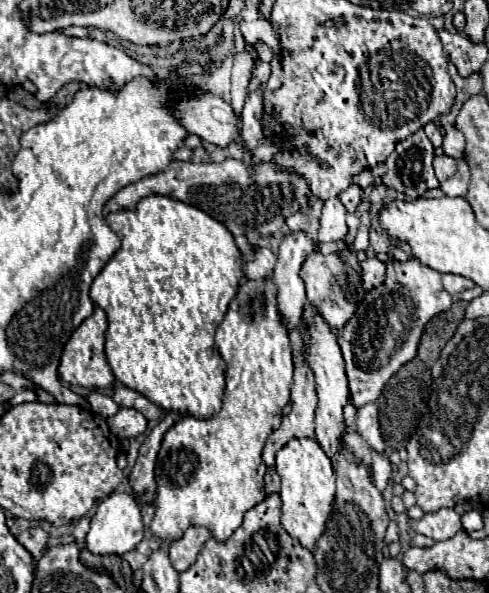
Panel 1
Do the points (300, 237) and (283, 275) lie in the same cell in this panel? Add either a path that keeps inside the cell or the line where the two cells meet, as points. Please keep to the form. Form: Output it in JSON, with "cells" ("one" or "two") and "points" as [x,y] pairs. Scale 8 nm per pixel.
{"cells":"one","points":[[295,261]]}

